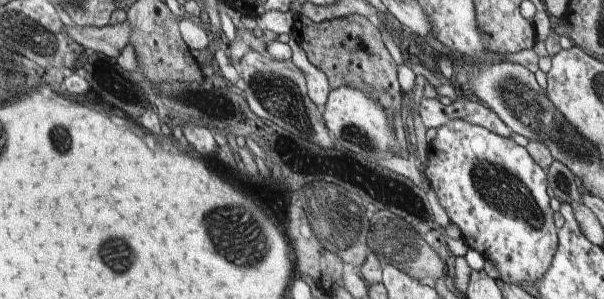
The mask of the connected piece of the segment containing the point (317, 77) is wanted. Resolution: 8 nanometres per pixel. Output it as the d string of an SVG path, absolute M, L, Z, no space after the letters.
M293 37L288 41L290 48L293 49L293 58L290 59L302 73L304 73L307 95L310 100L322 111L329 100L332 88L329 79L324 72L320 71L310 63L304 49L295 41Z

